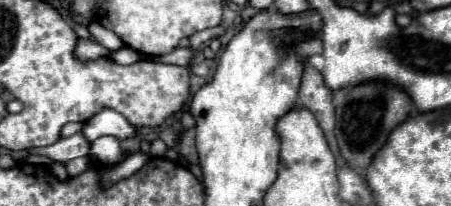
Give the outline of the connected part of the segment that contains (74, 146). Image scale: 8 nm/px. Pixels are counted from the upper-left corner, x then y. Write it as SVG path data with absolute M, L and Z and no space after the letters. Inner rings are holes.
M74 133L72 137L60 139L60 141L56 141L54 145L30 149L30 153L46 155L46 157L50 157L52 161L58 161L58 163L68 163L70 159L90 155L90 141L84 137L84 133Z

